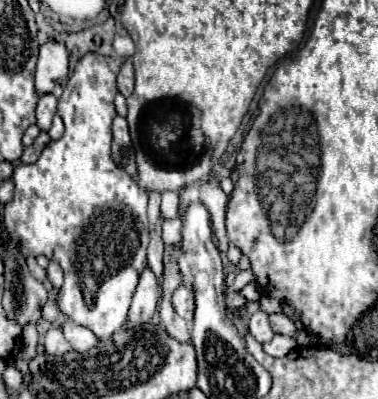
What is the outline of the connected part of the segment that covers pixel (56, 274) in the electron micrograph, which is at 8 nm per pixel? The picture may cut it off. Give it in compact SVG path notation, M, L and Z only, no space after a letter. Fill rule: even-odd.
M52 261L52 263L48 265L46 273L48 273L48 281L52 283L52 287L54 287L54 289L60 289L60 287L62 287L62 269L60 269L60 265Z

